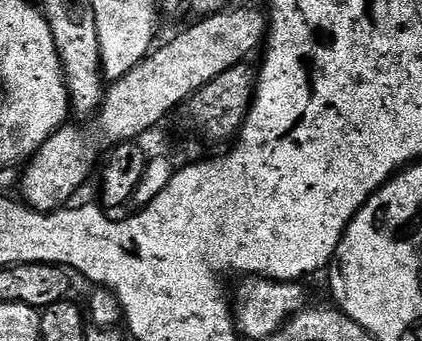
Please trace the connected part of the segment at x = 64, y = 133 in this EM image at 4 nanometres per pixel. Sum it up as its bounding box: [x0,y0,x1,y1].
[21,125,99,211]

